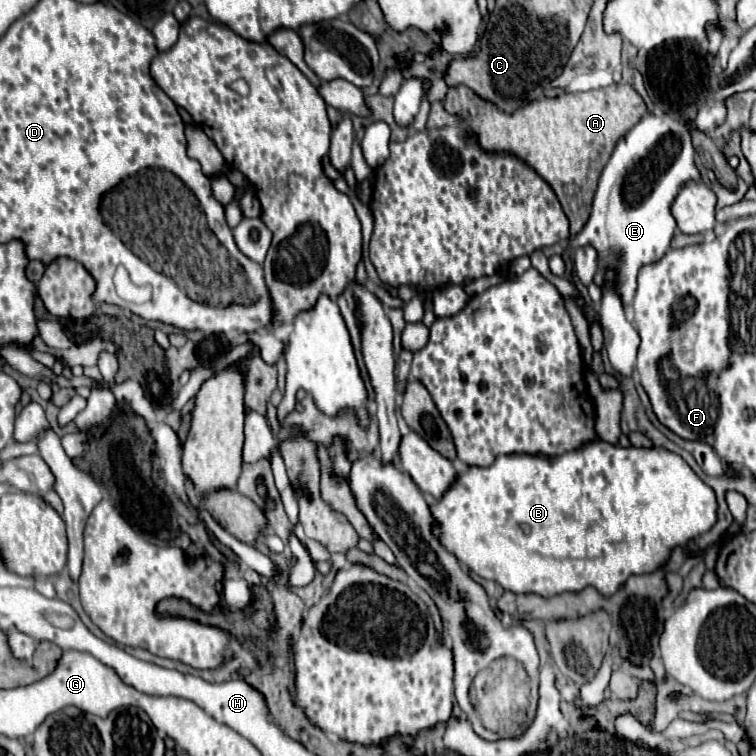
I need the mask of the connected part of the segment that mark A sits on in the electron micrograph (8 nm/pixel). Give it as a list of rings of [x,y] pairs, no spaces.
[[[613,83],[587,93],[563,93],[553,99],[533,101],[507,115],[489,101],[479,99],[465,85],[455,85],[445,97],[445,109],[471,119],[471,133],[477,135],[485,151],[505,151],[531,165],[555,191],[569,219],[569,243],[583,229],[591,213],[591,201],[603,165],[617,141],[639,123],[647,105],[627,83]]]

